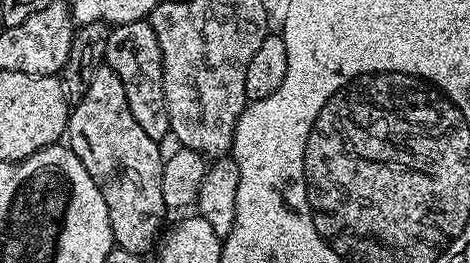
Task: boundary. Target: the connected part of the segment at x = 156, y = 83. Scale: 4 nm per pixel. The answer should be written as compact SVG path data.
M150 19L114 25L109 34L105 64L115 71L117 78L121 78L121 86L125 86L125 98L129 98L129 111L141 126L141 130L145 130L149 138L160 142L166 141L171 127L169 110L165 106L163 59L161 46L157 42L157 34L153 34Z

